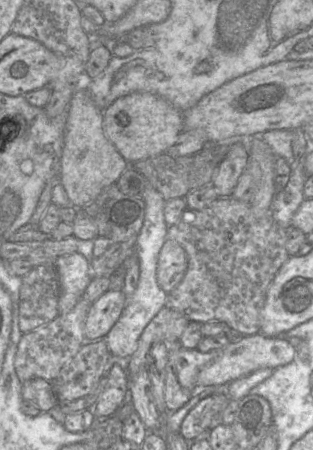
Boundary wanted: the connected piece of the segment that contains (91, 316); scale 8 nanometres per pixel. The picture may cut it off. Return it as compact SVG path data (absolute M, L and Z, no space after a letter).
M107 290L88 311L84 336L91 340L105 340L106 335L118 321L126 304L122 290Z

